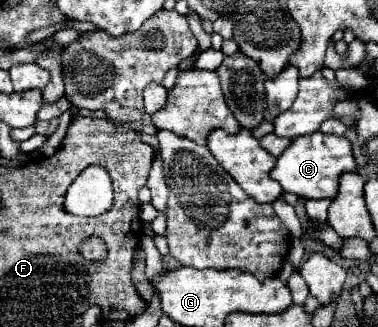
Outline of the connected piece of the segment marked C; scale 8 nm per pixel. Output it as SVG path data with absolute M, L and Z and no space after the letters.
M317 131L295 137L291 145L277 157L277 163L269 175L279 181L287 193L303 199L333 199L337 195L339 175L345 171L357 171L349 139Z

